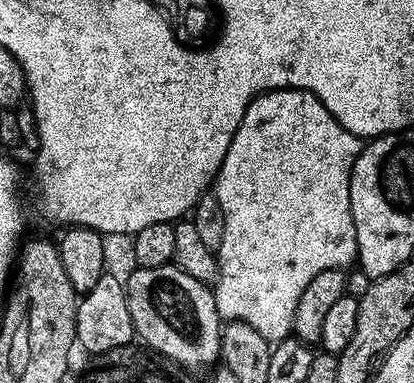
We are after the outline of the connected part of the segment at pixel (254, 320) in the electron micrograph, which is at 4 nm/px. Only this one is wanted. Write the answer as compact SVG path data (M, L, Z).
M286 89L283 91L267 91L251 101L247 113L243 113L243 121L227 149L227 157L223 157L223 165L217 170L215 180L215 194L219 201L219 209L223 209L223 241L215 252L217 257L217 278L212 284L211 290L215 297L217 312L222 320L235 323L246 323L251 329L259 332L263 338L270 341L280 341L290 338L293 330L293 317L295 305L299 305L299 297L303 297L303 289L323 269L348 268L357 258L357 238L355 237L355 225L351 217L351 197L349 196L349 178L351 169L357 160L357 154L361 152L363 143L358 136L351 134L310 91L295 91Z

